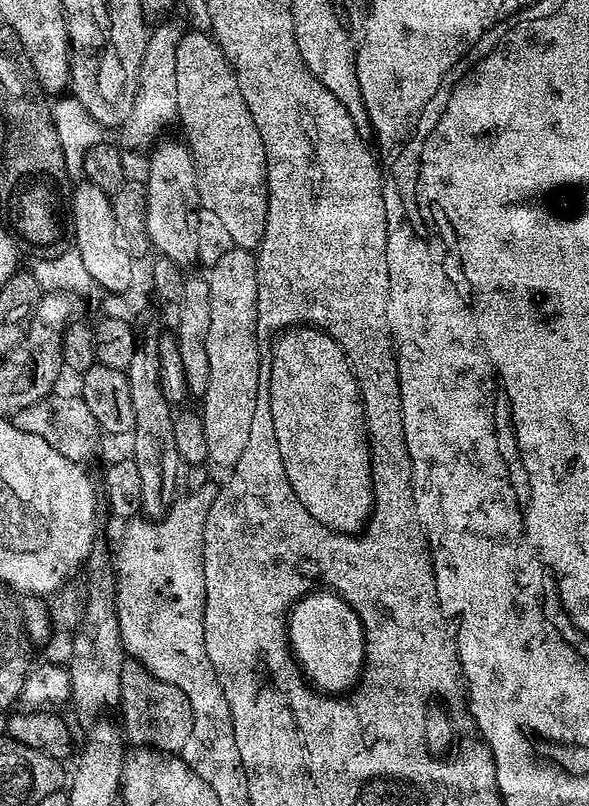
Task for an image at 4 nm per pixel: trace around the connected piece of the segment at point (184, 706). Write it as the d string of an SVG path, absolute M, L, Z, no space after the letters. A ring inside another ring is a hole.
M139 662L122 670L118 708L119 711L124 711L125 729L128 727L132 732L141 732L142 735L149 736L152 739L149 741L155 742L161 749L183 749L184 743L190 738L192 729L190 698L179 685L158 678Z

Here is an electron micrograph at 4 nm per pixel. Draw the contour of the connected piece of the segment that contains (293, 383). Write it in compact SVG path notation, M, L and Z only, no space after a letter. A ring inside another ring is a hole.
M293 326L277 335L274 340L276 349L270 353L272 369L270 370L270 412L274 418L274 436L278 438L278 450L282 454L282 462L286 470L285 479L290 482L292 495L297 496L302 506L319 524L324 524L336 534L356 534L369 523L372 506L378 498L372 493L372 450L368 438L368 425L364 414L362 385L356 378L354 365L348 353L340 347L340 343L325 329L319 326Z

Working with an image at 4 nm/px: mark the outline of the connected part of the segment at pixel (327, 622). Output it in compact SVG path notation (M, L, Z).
M309 591L293 603L286 616L286 640L313 689L324 694L344 694L355 689L364 670L364 627L339 592L323 591Z

